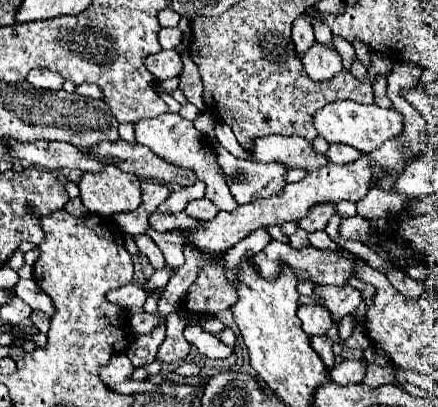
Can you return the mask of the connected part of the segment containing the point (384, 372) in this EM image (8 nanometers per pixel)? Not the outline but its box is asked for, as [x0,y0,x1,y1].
[363,363,395,387]

